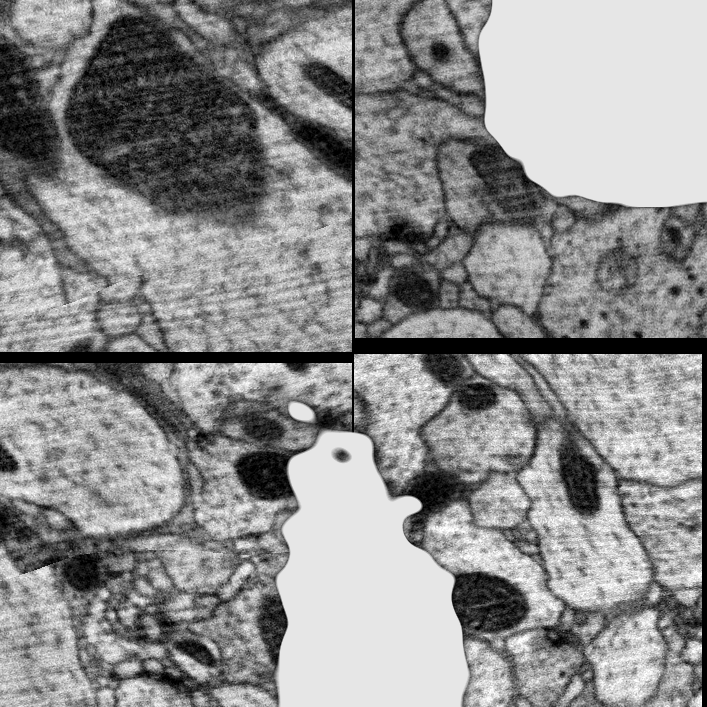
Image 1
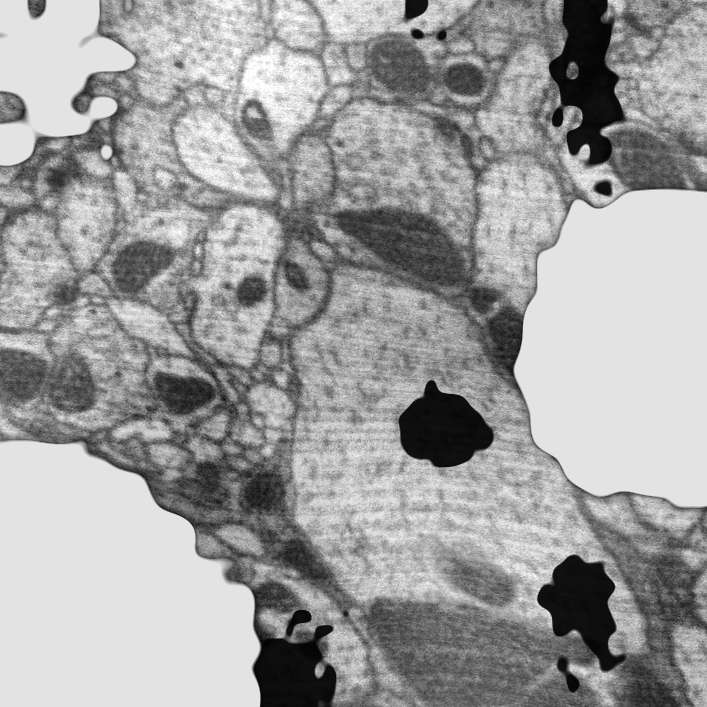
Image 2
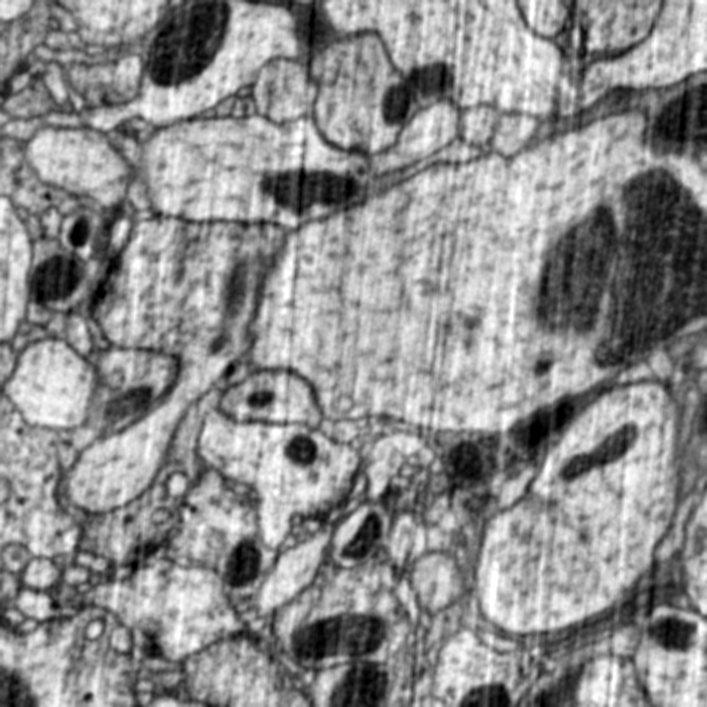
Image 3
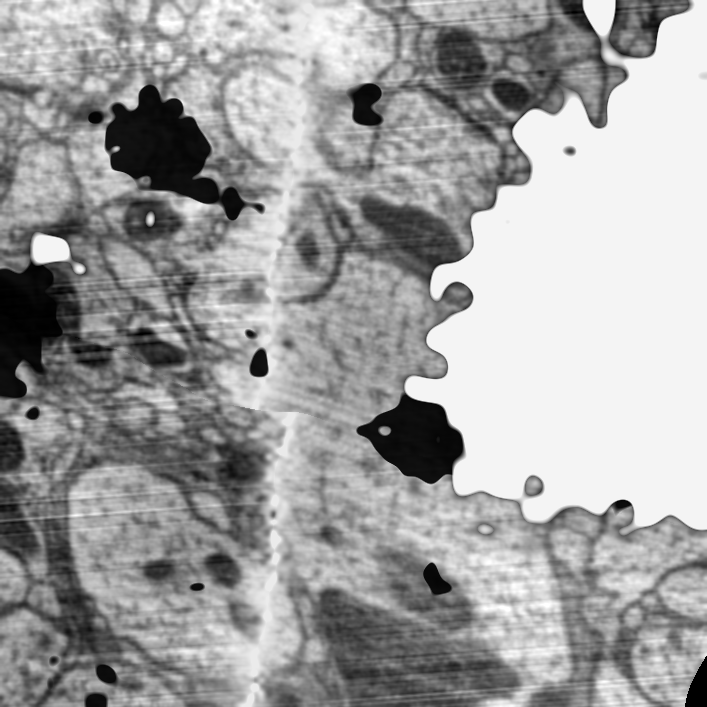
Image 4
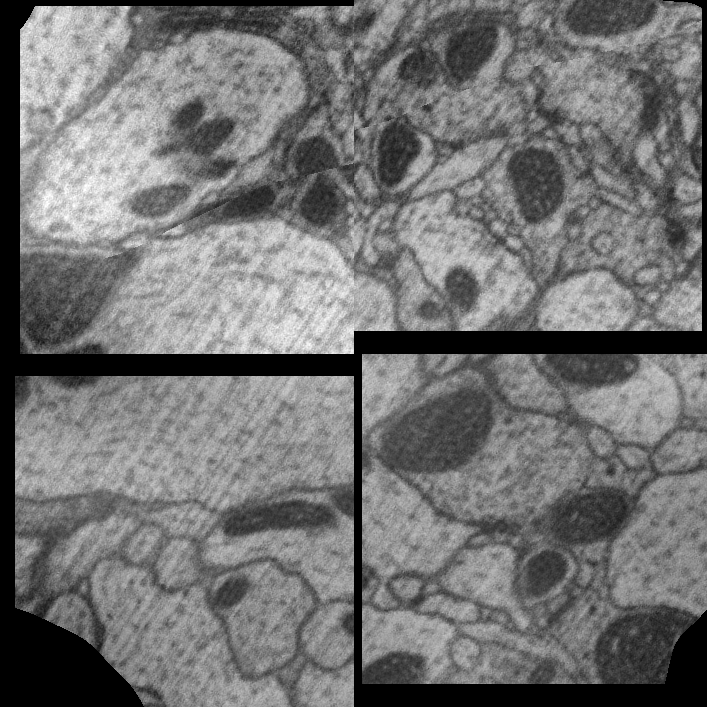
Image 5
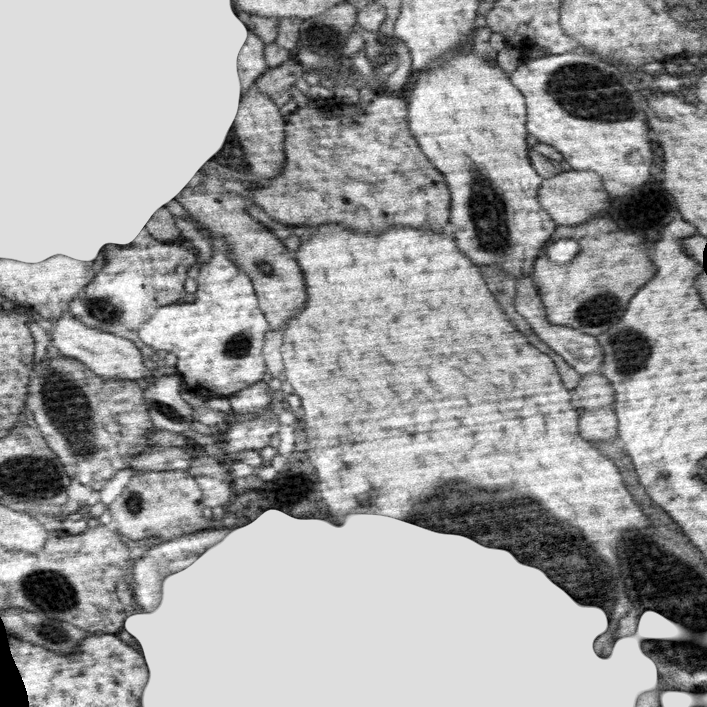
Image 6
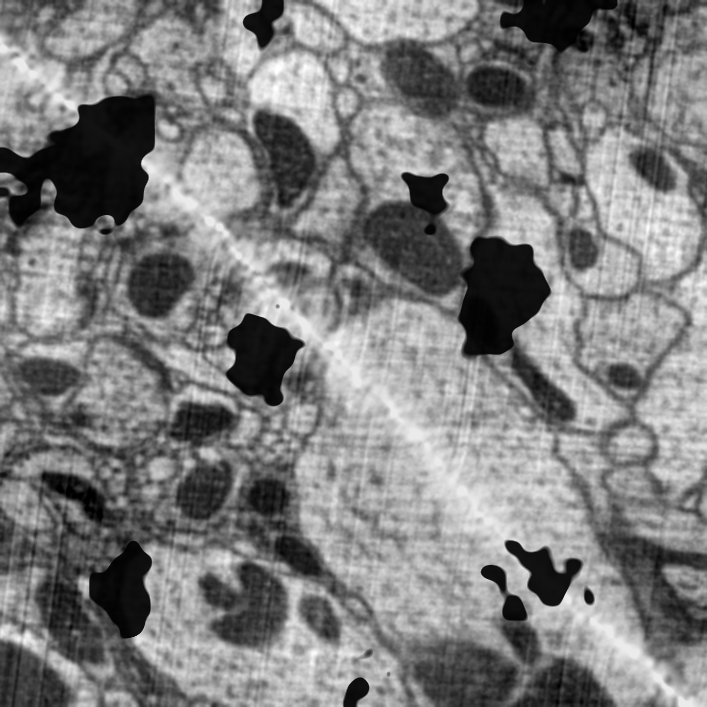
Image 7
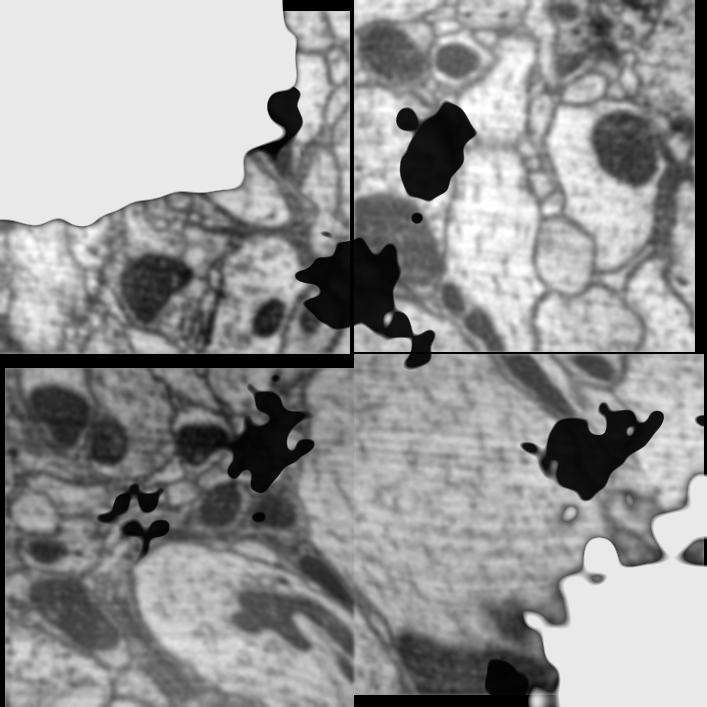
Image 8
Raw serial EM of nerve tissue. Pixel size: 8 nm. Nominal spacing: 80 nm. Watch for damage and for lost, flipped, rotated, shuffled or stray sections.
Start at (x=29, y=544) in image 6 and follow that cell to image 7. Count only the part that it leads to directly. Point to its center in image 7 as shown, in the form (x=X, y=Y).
(x=19, y=501)

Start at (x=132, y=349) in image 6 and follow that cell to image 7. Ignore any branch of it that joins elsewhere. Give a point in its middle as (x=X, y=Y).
(x=175, y=356)

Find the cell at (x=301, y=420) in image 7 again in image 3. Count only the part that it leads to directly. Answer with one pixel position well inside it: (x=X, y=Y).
(x=389, y=453)

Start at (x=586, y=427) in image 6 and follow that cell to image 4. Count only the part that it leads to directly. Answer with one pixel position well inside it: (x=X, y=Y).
(x=570, y=547)

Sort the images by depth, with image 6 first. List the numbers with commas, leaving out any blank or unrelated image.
6, 1, 3, 4, 2, 8, 5, 7

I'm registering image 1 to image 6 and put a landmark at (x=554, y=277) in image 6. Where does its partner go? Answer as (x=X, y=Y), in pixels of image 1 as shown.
(x=521, y=434)

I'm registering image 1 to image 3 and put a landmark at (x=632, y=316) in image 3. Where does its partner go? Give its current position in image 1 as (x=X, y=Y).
(x=200, y=103)

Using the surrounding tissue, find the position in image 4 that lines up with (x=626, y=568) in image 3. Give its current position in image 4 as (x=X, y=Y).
(x=115, y=605)

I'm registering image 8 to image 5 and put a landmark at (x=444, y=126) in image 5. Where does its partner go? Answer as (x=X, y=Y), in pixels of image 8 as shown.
(x=162, y=419)

